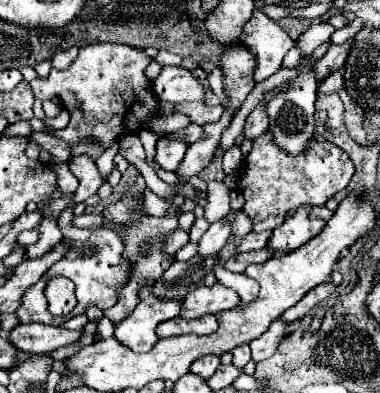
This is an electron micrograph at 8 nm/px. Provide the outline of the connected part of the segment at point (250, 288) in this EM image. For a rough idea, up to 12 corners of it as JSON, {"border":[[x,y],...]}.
{"border":[[216,261],[218,282],[240,295],[240,305],[258,297],[258,283],[242,273],[230,273]]}

